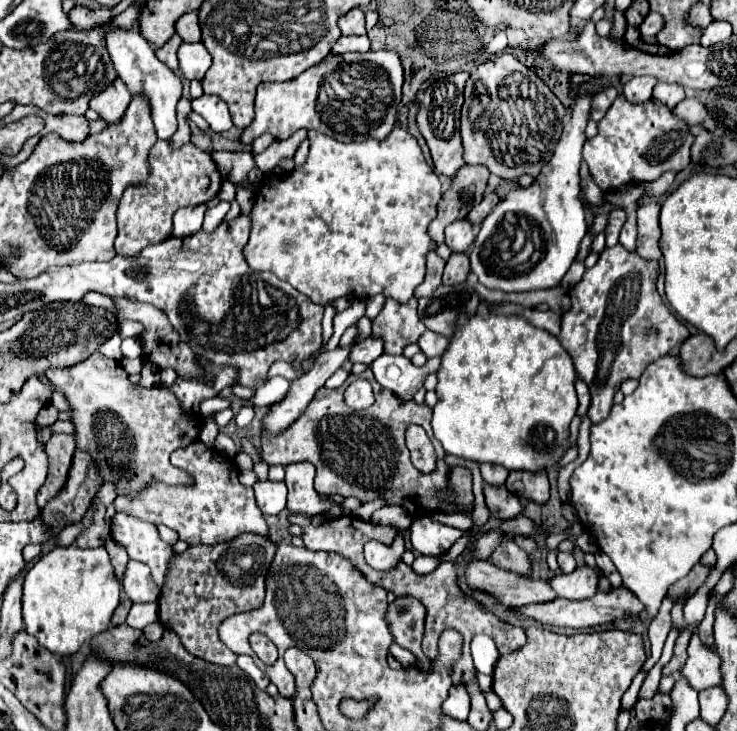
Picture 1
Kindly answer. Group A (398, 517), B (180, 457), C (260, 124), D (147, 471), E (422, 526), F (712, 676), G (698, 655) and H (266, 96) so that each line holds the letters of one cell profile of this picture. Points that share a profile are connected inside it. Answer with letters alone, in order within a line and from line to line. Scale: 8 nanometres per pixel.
A
B
C H
D
E
F G

